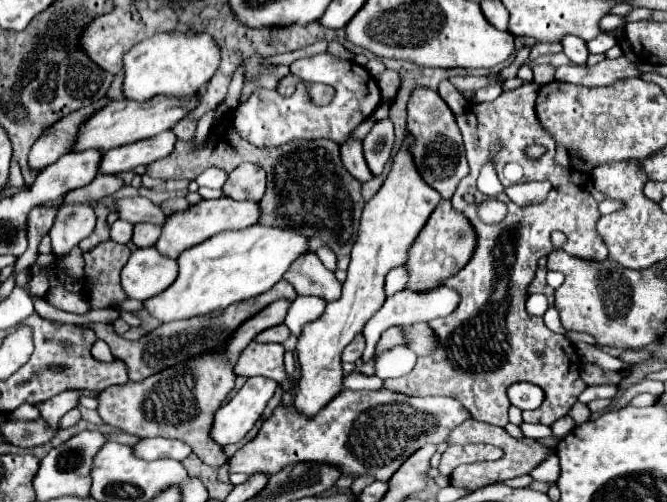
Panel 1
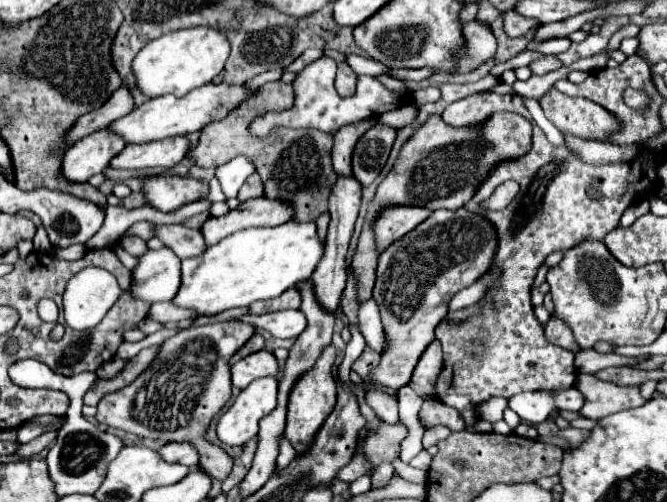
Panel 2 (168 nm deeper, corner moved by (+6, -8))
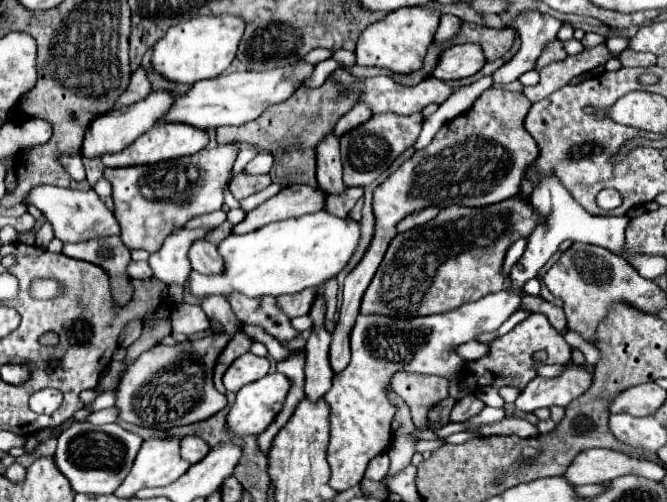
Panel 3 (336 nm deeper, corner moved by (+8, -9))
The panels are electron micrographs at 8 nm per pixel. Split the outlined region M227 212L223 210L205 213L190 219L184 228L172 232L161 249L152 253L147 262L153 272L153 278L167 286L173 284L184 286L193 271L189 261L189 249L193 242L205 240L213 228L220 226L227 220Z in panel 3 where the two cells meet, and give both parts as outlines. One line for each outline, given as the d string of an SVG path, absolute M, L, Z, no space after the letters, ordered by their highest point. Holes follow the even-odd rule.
M223 210L213 211L212 213L205 213L204 215L190 219L183 229L197 229L200 227L210 227L211 229L220 226L227 220L227 212Z
M200 227L172 232L164 240L161 249L152 253L147 260L153 272L153 278L167 286L173 284L184 286L193 271L189 261L191 245L193 242L205 240L212 230L210 227Z

